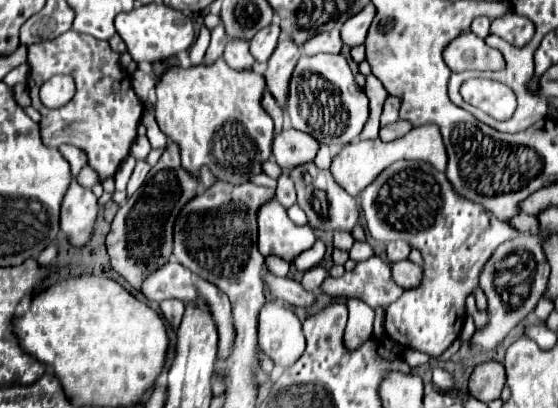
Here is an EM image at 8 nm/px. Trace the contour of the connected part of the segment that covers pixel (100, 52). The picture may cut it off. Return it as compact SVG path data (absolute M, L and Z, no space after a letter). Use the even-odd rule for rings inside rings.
M67 31L51 41L41 41L29 47L29 95L33 107L41 113L41 137L49 147L63 143L75 145L87 153L89 165L99 173L99 179L113 177L123 159L129 155L131 143L137 137L137 125L143 115L143 101L131 87L131 77L119 67L119 53L113 53L107 41L99 41L87 33ZM53 75L71 75L77 85L75 97L59 107L47 109L39 99L39 89Z

